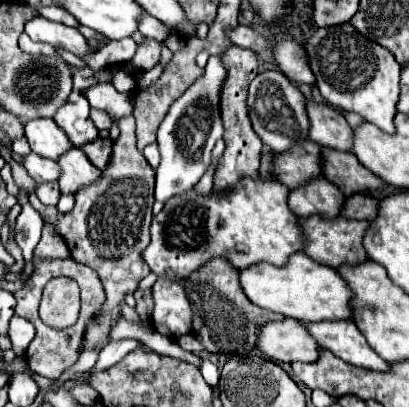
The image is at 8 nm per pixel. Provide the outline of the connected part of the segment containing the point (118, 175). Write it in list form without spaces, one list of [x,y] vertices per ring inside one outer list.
[[[126,115],[114,119],[114,123],[120,127],[120,137],[114,141],[110,163],[98,181],[78,189],[76,207],[70,213],[58,213],[55,206],[43,205],[34,193],[28,197],[30,205],[42,215],[44,223],[50,225],[52,231],[66,241],[70,255],[78,263],[92,267],[104,285],[106,303],[102,307],[102,317],[88,325],[82,349],[106,345],[110,325],[120,315],[118,303],[122,303],[124,295],[134,291],[138,283],[150,273],[142,253],[150,243],[148,227],[152,221],[154,203],[154,169],[136,149],[134,117]]]

